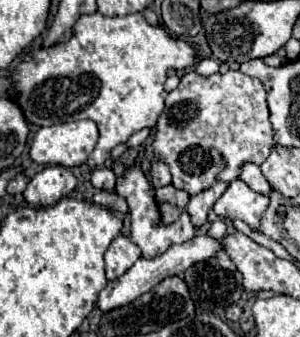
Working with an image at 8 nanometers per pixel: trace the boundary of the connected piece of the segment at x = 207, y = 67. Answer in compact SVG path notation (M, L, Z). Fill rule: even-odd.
M205 58L201 60L197 66L195 66L195 72L201 74L201 76L211 76L215 72L219 72L219 64L215 58Z

